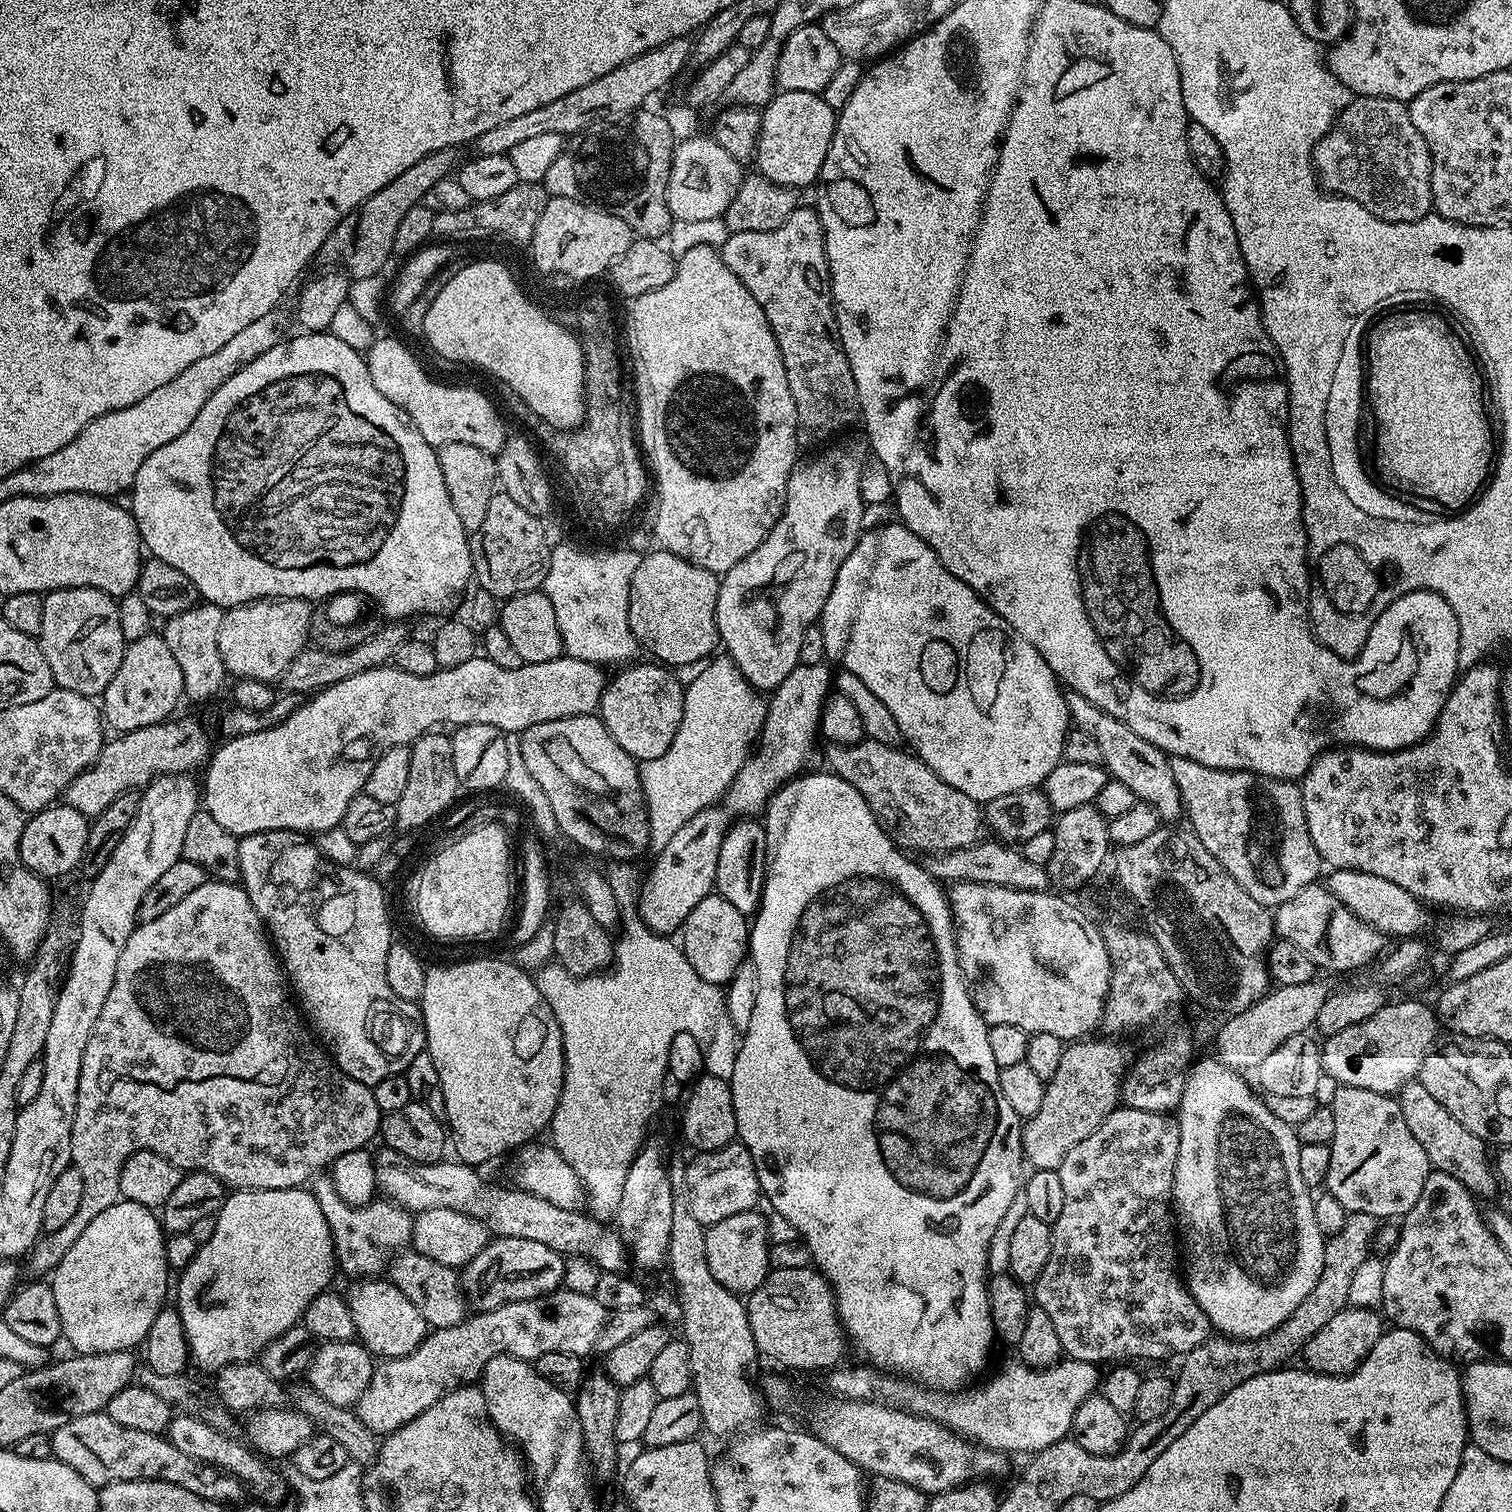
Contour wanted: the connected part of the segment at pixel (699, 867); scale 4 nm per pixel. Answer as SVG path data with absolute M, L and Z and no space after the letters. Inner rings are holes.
M827 663L822 664L797 664L786 678L770 693L767 701L767 712L765 714L764 727L758 737L758 747L749 755L738 774L730 782L722 803L717 802L709 808L704 808L700 813L694 814L692 818L667 842L664 849L657 851L652 864L652 869L643 877L639 885L639 907L640 916L644 924L652 932L661 934L672 934L672 931L683 929L684 919L702 902L702 898L713 895L716 886L716 871L718 870L718 850L722 850L724 836L728 832L734 818L756 818L768 807L768 801L775 796L776 791L783 784L796 779L797 776L809 771L812 759L817 759L816 740L820 730L820 715L824 700L830 694L834 684L833 669L828 669Z

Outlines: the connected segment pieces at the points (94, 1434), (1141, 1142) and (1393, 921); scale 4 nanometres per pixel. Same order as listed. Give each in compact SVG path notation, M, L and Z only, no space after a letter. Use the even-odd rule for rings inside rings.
M104 1410L74 1417L65 1425L58 1426L51 1433L50 1439L53 1457L70 1466L70 1470L74 1470L87 1484L93 1486L135 1480L170 1482L174 1486L182 1486L182 1490L190 1490L190 1494L198 1494L198 1498L221 1506L226 1506L226 1503L239 1505L246 1496L244 1483L226 1470L182 1454L178 1446L168 1441L167 1435L130 1430L127 1426L114 1422L114 1418L110 1418Z
M1117 1106L1114 1111L1090 1134L1090 1138L1078 1142L1066 1158L1062 1158L1062 1166L1058 1170L1062 1178L1062 1191L1066 1194L1066 1206L1062 1206L1062 1214L1052 1224L1050 1238L1050 1258L1046 1261L1046 1270L1036 1279L1034 1285L1035 1307L1046 1310L1046 1315L1058 1333L1058 1342L1065 1357L1082 1362L1090 1362L1097 1366L1107 1365L1109 1362L1136 1362L1132 1360L1160 1360L1163 1356L1183 1357L1185 1352L1194 1350L1199 1344L1209 1339L1213 1331L1212 1323L1198 1302L1188 1292L1185 1277L1176 1269L1176 1252L1178 1256L1178 1236L1172 1233L1170 1205L1173 1203L1172 1187L1174 1186L1174 1170L1178 1162L1180 1149L1180 1126L1171 1115L1163 1112L1147 1112Z
M1337 868L1329 871L1326 887L1342 906L1346 906L1362 922L1374 926L1385 937L1412 938L1428 924L1428 912L1425 901L1415 900L1408 890L1402 890L1402 886L1394 886L1390 878L1378 878L1378 874L1359 872L1349 868ZM1425 908L1425 909L1424 909Z

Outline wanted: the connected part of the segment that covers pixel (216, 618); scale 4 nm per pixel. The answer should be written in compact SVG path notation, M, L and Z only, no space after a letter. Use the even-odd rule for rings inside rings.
M197 602L190 610L182 610L182 614L166 619L162 635L170 654L174 654L182 669L182 686L187 699L208 700L224 684L226 673L222 654L218 654L218 634L222 630L224 614L225 609L218 604Z

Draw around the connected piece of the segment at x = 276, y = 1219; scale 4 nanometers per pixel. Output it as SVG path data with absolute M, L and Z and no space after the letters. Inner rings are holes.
M307 1187L233 1191L223 1197L215 1218L214 1234L197 1247L189 1264L178 1272L180 1281L174 1284L174 1307L182 1320L182 1330L186 1330L191 1363L209 1374L236 1361L255 1361L270 1341L303 1321L310 1302L320 1292L329 1291L328 1283L338 1272L330 1226L316 1195Z

